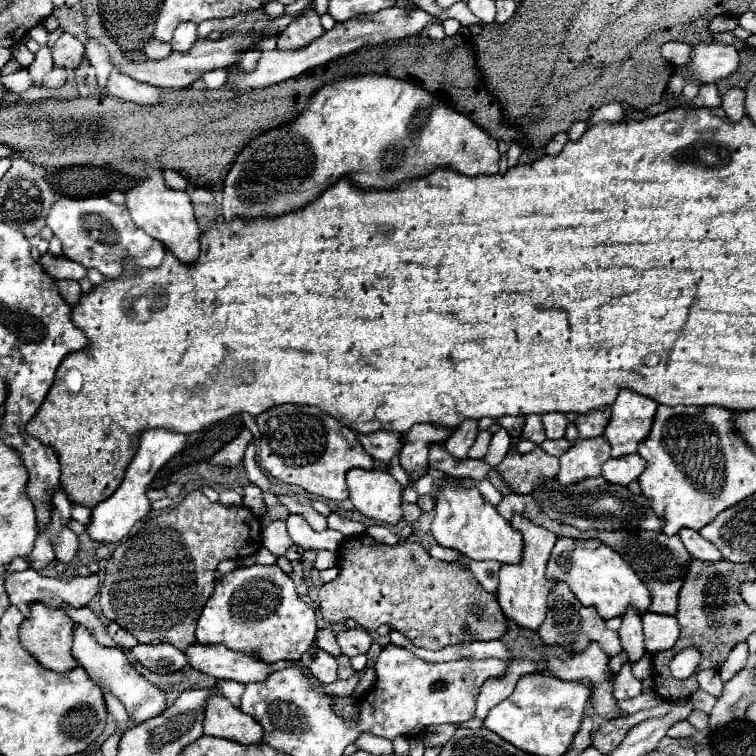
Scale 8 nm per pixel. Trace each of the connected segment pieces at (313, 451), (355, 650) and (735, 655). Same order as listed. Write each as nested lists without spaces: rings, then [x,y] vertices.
[[[313,405],[271,407],[257,417],[257,425],[261,431],[261,469],[283,483],[303,487],[307,493],[331,501],[343,501],[349,497],[345,473],[353,467],[367,471],[373,469],[373,459],[367,457],[367,453],[359,445],[355,431],[339,425],[339,421],[327,417],[327,413]]]
[[[363,627],[341,631],[337,635],[337,641],[345,655],[361,655],[361,653],[367,653],[371,647],[371,635]]]
[[[739,643],[739,645],[729,653],[727,661],[723,663],[723,667],[721,667],[721,671],[719,671],[721,679],[723,679],[723,681],[729,681],[735,673],[739,673],[739,669],[743,669],[743,665],[745,665],[745,661],[747,661],[747,655],[749,655],[747,643]]]

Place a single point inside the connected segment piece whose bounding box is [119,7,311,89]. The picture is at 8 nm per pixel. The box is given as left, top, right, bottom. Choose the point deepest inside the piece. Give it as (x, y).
(179, 70)

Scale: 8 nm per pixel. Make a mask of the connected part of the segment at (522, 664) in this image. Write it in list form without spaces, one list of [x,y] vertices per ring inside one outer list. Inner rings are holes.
[[[513,659],[513,663],[503,671],[503,675],[489,679],[489,681],[481,687],[481,693],[479,693],[479,697],[477,697],[475,717],[485,719],[491,707],[495,707],[497,703],[501,703],[503,699],[507,699],[507,697],[513,693],[515,685],[517,685],[517,681],[519,681],[521,677],[531,675],[531,673],[535,673],[535,671],[537,671],[537,669],[535,669],[535,661],[531,661],[531,659]]]

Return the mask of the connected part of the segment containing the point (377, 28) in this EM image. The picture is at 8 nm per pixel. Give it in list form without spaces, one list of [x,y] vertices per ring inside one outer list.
[[[391,7],[391,9],[383,9],[375,15],[361,15],[361,17],[353,17],[347,19],[343,23],[337,23],[331,31],[327,31],[323,37],[315,39],[311,45],[297,49],[297,51],[267,51],[263,53],[259,65],[255,71],[251,73],[237,73],[235,77],[229,75],[231,87],[235,91],[249,91],[249,89],[261,89],[261,87],[269,87],[287,79],[293,79],[309,69],[315,69],[319,65],[325,65],[329,61],[335,61],[343,55],[349,55],[361,47],[377,47],[389,41],[401,41],[405,37],[417,37],[425,31],[427,25],[431,23],[441,23],[441,19],[437,19],[435,15],[423,11],[423,9],[405,9],[405,7]]]

